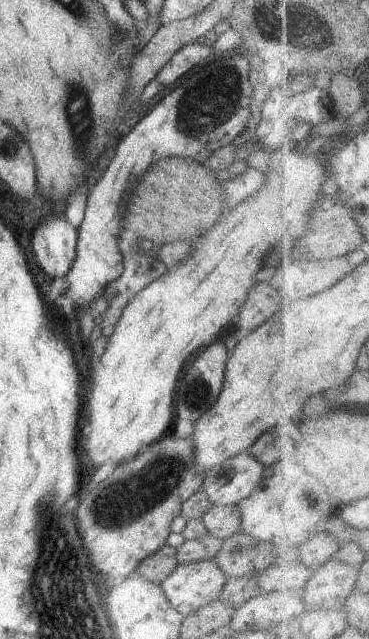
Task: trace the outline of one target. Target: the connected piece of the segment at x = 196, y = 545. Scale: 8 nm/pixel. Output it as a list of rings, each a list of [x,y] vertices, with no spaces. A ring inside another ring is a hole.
[[[212,536],[185,540],[176,549],[179,564],[192,564],[205,560],[213,560],[224,546],[224,540]]]

